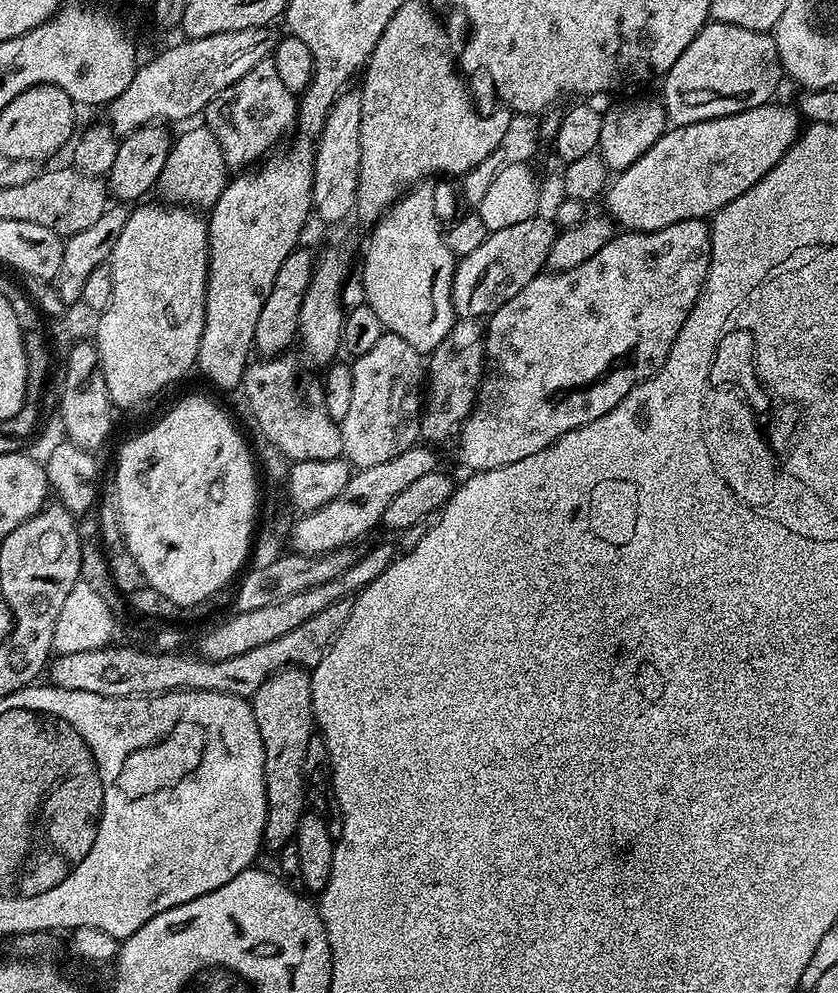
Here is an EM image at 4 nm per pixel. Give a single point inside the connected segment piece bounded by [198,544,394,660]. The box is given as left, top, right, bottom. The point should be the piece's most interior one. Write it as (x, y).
(247, 630)

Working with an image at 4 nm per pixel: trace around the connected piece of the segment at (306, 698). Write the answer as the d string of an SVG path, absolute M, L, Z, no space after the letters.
M299 666L281 668L250 698L254 722L262 738L264 781L266 782L266 826L264 848L279 854L296 839L298 822L306 811L304 763L306 746L314 734L312 719L312 677Z

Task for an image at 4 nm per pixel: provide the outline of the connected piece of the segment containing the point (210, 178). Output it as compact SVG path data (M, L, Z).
M207 126L188 128L171 141L166 164L160 174L158 188L164 191L163 199L172 206L191 206L196 210L210 210L222 198L230 179L230 169L218 146L218 138Z

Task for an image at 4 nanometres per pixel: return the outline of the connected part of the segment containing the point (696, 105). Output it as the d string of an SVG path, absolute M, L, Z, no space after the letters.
M709 22L662 77L662 105L672 126L706 122L769 103L782 80L776 41L769 33Z

